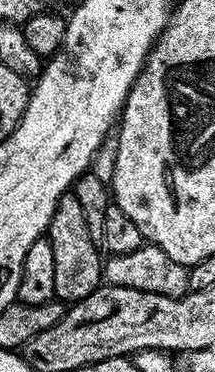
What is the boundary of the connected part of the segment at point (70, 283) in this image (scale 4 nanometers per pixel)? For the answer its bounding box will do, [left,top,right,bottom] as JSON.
[48,191,103,303]

